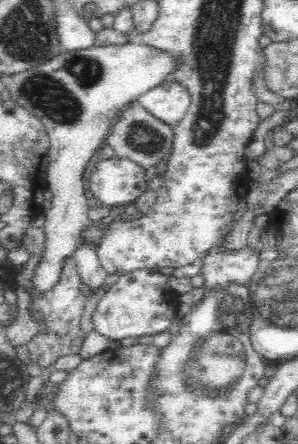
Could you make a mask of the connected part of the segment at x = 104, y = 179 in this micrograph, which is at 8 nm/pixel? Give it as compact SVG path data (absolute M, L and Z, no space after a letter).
M104 159L91 171L91 193L113 214L150 189L150 183L145 181L145 171L142 165L128 159Z

